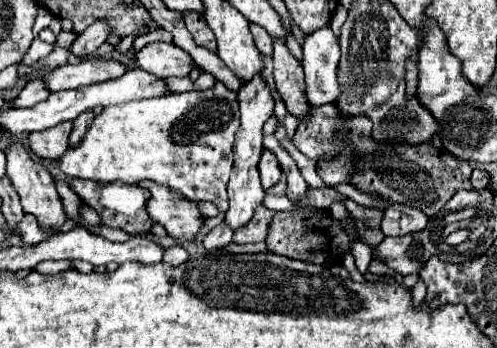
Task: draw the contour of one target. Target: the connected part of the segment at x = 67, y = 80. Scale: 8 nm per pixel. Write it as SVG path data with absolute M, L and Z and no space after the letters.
M83 59L79 63L65 63L51 73L41 75L39 79L45 87L55 93L63 89L77 89L79 85L93 85L97 81L117 79L127 71L127 67L119 61L105 61L105 59Z

